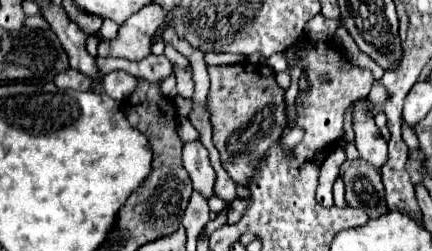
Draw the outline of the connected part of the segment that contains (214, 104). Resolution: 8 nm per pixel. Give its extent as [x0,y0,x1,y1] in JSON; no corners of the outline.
[206,62,284,186]

